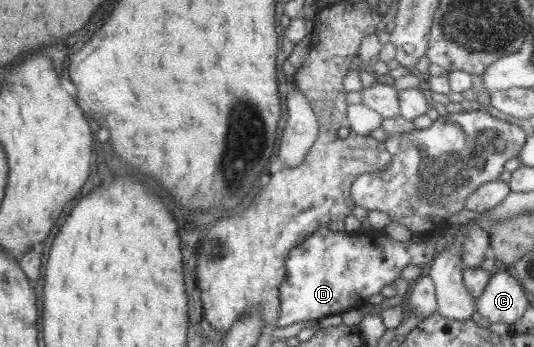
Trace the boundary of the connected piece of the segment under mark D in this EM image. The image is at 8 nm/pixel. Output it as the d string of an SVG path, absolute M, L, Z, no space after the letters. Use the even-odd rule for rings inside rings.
M320 227L299 245L290 249L285 258L286 274L278 287L279 310L276 328L303 323L309 319L319 321L326 316L340 315L345 311L363 308L368 303L369 297L379 294L382 287L394 284L406 265L429 263L438 251L439 247L433 248L425 244L425 238L420 243L412 243L411 240L397 242L391 240L383 230L373 228L365 232L345 232Z

